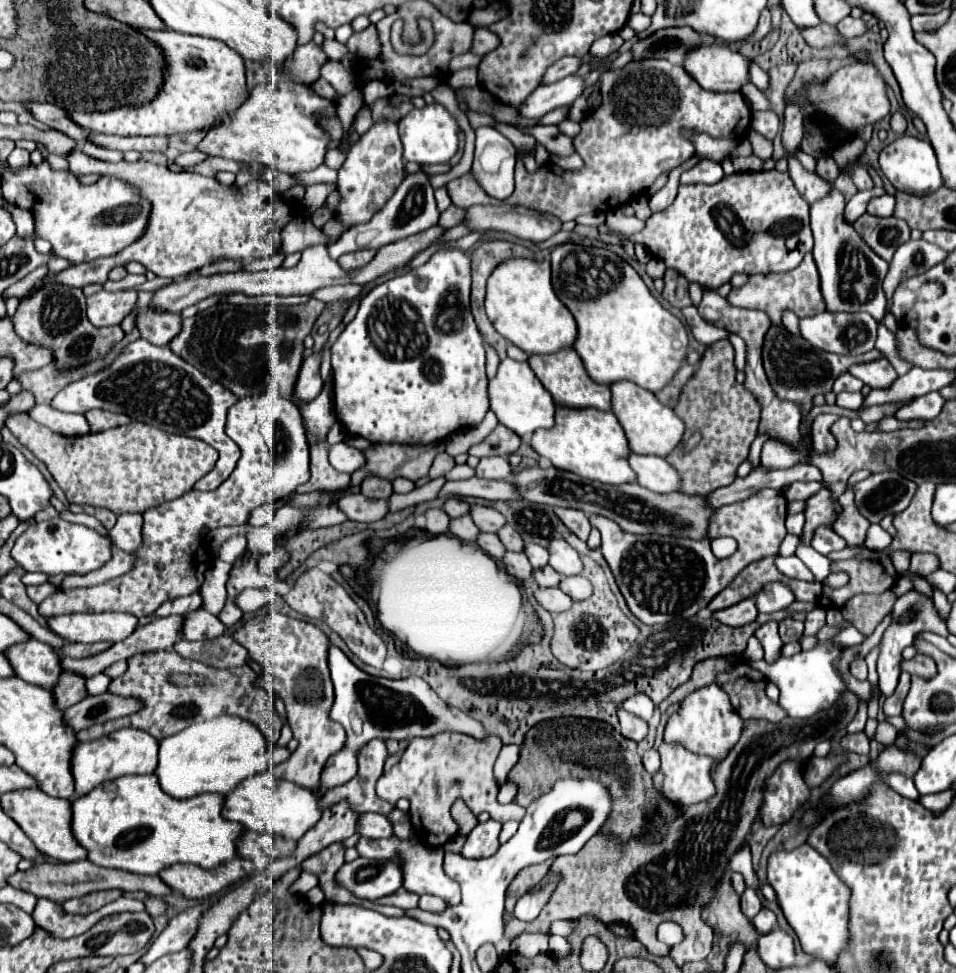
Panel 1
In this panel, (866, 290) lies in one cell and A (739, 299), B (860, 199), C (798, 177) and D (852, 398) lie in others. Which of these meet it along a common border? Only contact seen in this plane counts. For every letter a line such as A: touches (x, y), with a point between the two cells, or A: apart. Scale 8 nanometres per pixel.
A: touches (819, 280)
B: touches (844, 214)
C: touches (822, 196)
D: apart

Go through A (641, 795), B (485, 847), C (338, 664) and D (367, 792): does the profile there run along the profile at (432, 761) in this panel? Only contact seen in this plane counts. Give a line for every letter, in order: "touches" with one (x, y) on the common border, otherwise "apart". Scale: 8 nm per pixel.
A: touches (519, 805)
B: touches (496, 821)
C: touches (451, 731)
D: touches (378, 796)

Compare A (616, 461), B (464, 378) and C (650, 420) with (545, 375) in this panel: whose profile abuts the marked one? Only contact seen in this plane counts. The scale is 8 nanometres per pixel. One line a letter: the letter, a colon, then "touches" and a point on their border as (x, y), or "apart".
A: touches (584, 408)
B: apart
C: touches (611, 397)

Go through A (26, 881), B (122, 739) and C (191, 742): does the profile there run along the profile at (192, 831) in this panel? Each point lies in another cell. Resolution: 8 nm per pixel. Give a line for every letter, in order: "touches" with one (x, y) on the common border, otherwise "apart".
A: touches (121, 868)
B: touches (112, 780)
C: touches (183, 798)

